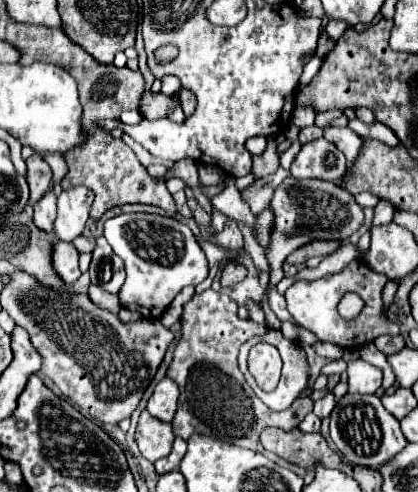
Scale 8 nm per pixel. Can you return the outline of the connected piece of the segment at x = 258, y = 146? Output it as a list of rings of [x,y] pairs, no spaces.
[[[249,138],[249,140],[245,142],[245,146],[247,146],[247,150],[249,150],[253,156],[261,156],[261,154],[265,152],[265,148],[267,148],[267,140],[265,140],[265,138]]]

